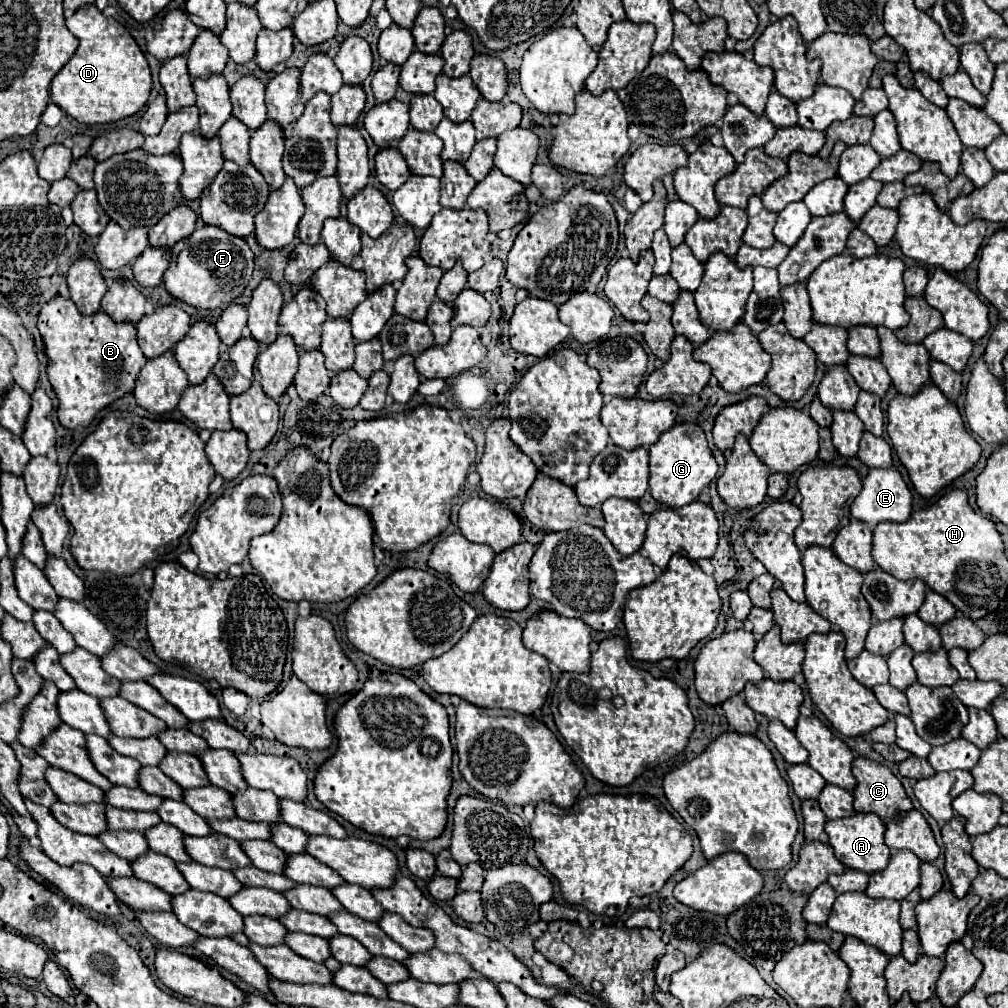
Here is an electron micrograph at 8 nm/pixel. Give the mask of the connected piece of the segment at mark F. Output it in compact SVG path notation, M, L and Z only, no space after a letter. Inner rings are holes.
M204 225L202 229L196 229L188 239L182 239L172 247L172 261L168 271L164 273L164 287L174 299L196 309L226 307L236 299L236 295L244 293L252 277L252 269L254 253L244 239ZM212 295L218 295L216 307L212 307Z

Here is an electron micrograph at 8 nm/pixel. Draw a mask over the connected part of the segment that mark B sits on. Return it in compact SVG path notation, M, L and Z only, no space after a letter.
M60 295L42 307L38 331L48 357L48 381L60 401L58 421L66 429L88 427L104 407L134 391L138 373L148 361L138 347L134 325L116 325L102 311L84 317L72 299Z

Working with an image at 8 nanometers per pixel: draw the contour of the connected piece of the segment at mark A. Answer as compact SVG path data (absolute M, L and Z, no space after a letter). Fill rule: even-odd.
M854 813L852 817L836 819L836 821L828 819L824 829L830 837L830 845L838 857L838 861L844 867L872 875L876 871L882 871L888 865L890 849L884 843L884 823L874 813Z

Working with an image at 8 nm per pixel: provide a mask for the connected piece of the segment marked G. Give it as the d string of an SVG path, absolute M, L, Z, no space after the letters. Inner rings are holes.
M682 423L662 433L660 441L650 449L650 491L652 497L670 507L678 509L698 499L700 491L716 477L718 463L708 447L704 431L694 423Z

